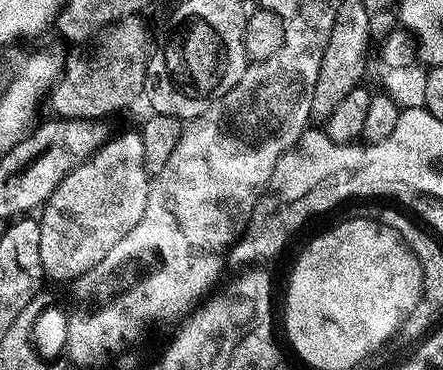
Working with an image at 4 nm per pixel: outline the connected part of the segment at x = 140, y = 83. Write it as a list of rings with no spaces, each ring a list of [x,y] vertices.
[[[136,17],[121,19],[91,44],[93,47],[89,55],[84,55],[81,59],[69,58],[65,62],[64,71],[50,92],[53,116],[100,121],[105,118],[103,115],[112,115],[143,96],[150,31],[148,35],[140,21]]]

